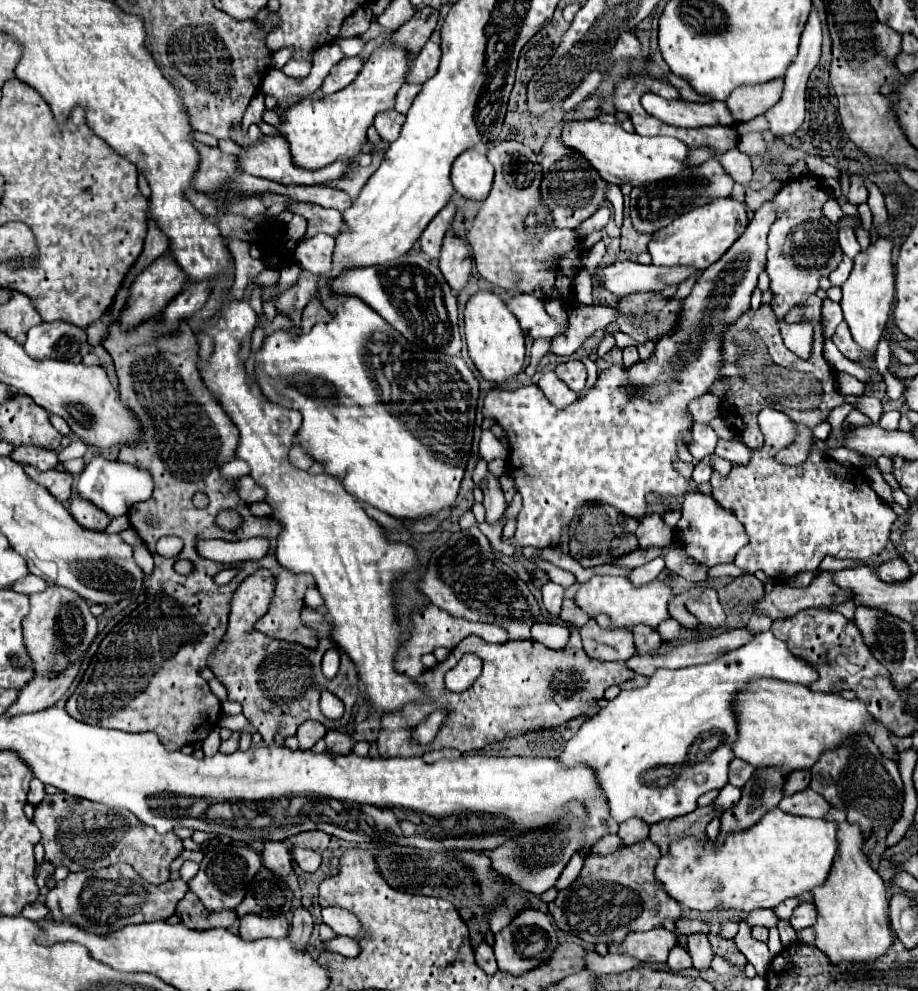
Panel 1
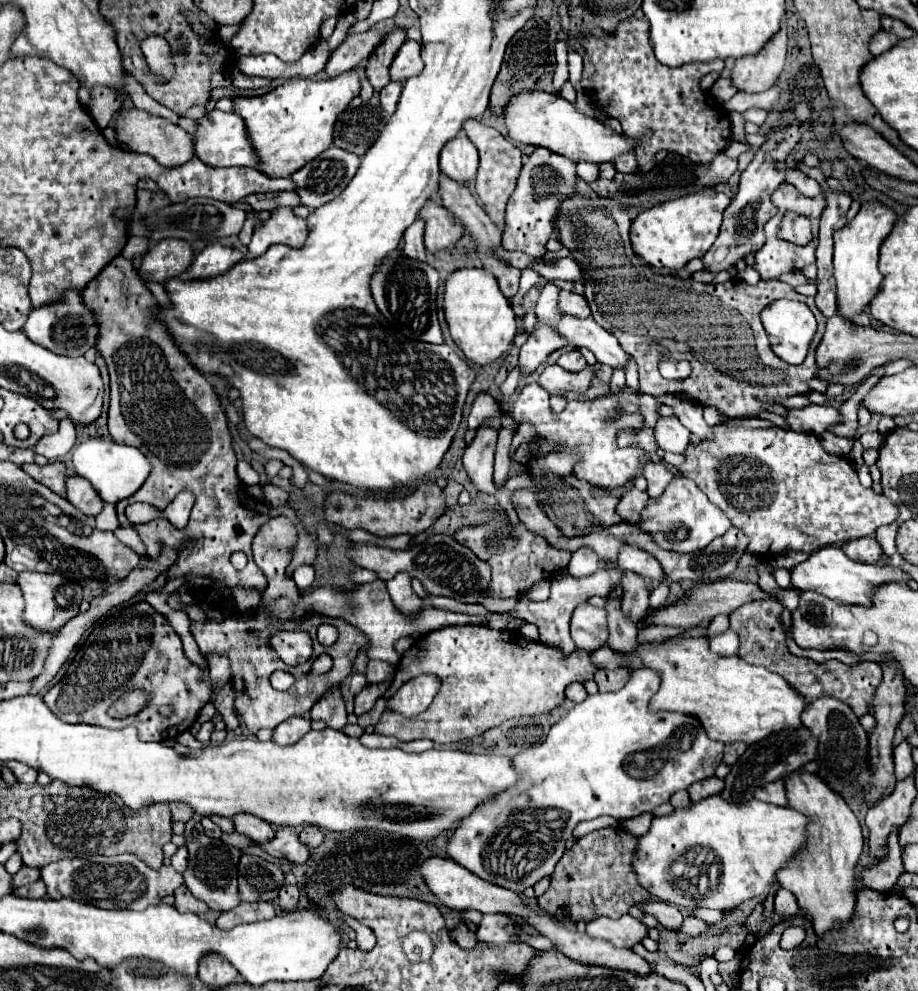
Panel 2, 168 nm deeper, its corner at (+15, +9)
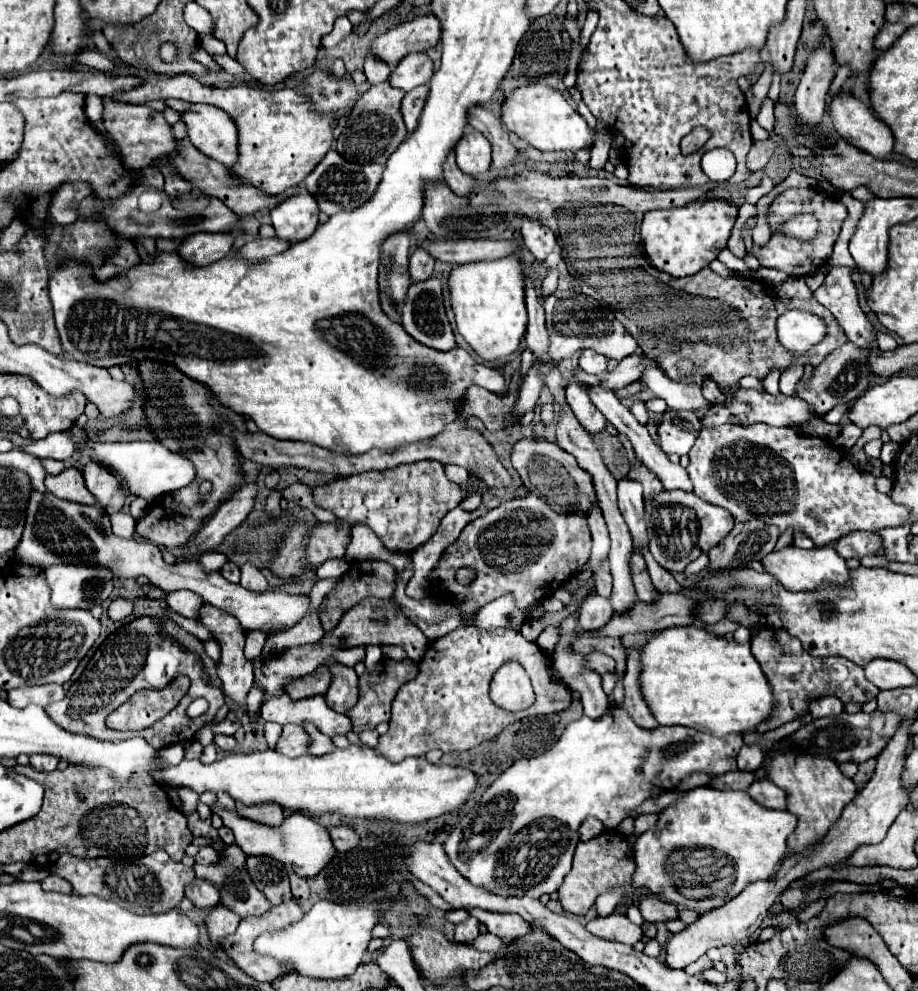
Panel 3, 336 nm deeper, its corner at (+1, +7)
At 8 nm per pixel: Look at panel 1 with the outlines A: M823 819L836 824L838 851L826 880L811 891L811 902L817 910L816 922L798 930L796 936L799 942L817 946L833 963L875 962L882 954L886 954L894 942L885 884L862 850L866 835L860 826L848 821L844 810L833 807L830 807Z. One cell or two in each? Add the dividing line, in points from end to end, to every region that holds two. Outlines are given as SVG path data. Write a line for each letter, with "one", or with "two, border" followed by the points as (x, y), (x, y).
A: one

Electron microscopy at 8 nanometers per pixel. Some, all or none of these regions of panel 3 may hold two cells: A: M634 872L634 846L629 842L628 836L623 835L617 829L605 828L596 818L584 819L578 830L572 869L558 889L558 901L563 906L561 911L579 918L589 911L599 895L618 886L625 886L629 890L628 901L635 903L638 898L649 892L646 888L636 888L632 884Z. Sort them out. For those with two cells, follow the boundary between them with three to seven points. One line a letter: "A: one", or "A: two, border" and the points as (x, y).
A: two, border (605, 828), (586, 840), (578, 840)

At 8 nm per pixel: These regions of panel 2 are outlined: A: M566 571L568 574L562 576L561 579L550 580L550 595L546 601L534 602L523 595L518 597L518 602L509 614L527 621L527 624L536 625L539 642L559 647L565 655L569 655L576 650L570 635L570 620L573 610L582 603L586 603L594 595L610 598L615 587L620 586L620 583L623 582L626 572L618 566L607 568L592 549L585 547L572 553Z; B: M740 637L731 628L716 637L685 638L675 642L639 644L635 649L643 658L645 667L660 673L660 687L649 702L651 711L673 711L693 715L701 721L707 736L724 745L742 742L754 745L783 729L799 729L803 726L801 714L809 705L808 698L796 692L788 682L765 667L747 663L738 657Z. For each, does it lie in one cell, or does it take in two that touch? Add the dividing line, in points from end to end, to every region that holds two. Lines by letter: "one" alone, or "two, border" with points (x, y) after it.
A: two, border (602, 564), (595, 572), (587, 576), (577, 578), (567, 574)
B: two, border (709, 638), (708, 647), (713, 652), (721, 655), (737, 656)

